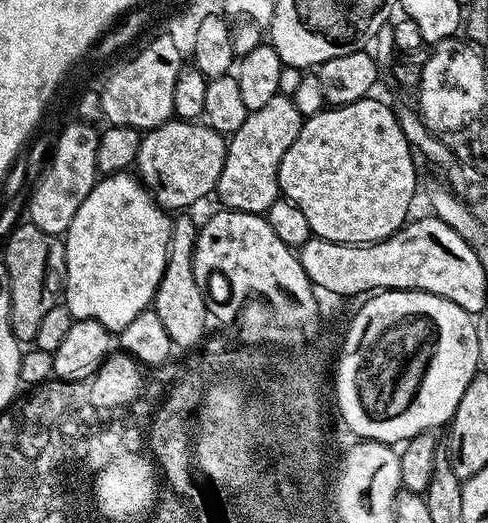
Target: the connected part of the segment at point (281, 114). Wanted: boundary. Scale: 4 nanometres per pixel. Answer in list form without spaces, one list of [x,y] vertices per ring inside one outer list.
[[[278,94],[271,98],[271,102],[267,102],[267,106],[259,106],[259,110],[249,113],[243,126],[239,126],[239,130],[235,130],[228,137],[226,164],[215,189],[215,196],[225,203],[222,205],[226,209],[265,214],[281,196],[279,166],[291,142],[299,138],[303,123],[303,115],[297,109],[297,102],[292,96]]]

